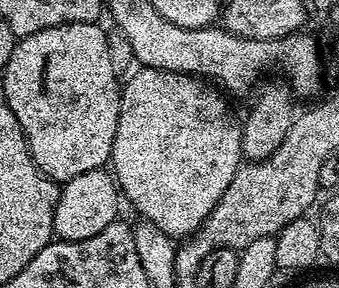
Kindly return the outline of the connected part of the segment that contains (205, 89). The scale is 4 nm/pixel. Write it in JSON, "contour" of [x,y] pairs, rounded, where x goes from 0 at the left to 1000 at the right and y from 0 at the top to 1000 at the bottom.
{"contour":[[[440,229],[401,236],[378,285],[372,271],[363,288],[324,590],[363,698],[369,688],[413,740],[422,767],[454,778],[510,833],[540,833],[587,799],[608,750],[619,750],[631,729],[631,708],[643,708],[655,667],[678,653],[678,625],[690,625],[690,597],[702,597],[714,569],[714,438],[702,410],[684,399],[658,333],[634,295],[587,267]]]}

